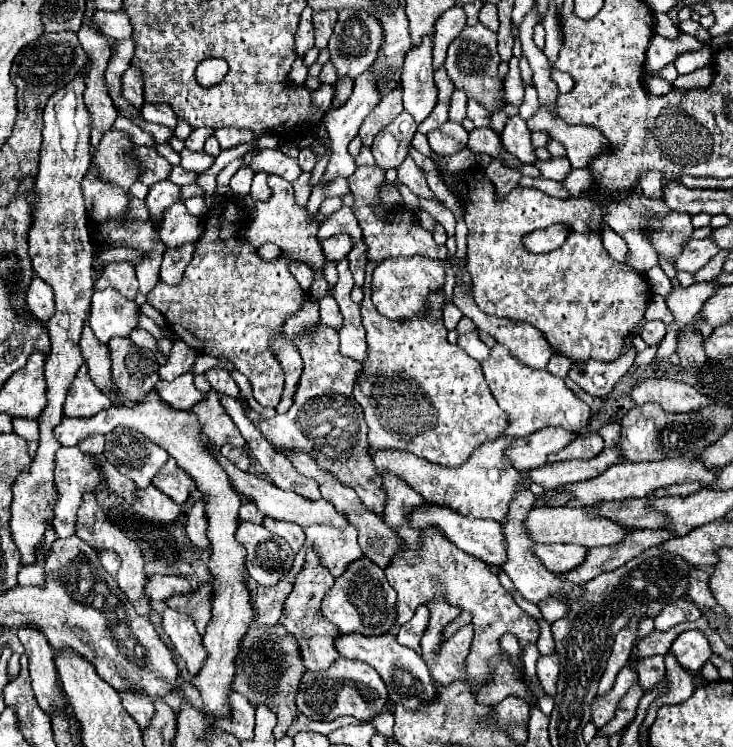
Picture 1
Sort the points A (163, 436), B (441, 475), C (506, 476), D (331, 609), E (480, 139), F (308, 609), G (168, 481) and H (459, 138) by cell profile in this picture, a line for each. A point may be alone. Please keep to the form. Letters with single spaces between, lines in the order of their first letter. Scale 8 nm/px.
A
B C
D
E
F
G
H

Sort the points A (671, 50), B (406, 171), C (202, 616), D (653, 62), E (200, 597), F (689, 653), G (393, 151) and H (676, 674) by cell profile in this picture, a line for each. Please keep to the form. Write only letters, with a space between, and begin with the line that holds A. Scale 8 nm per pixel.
A D
B
C E
F
G
H

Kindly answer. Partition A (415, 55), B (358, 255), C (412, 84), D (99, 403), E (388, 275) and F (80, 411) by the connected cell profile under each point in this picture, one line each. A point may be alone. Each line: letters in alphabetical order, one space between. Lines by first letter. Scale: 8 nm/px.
A C
B
D F
E

